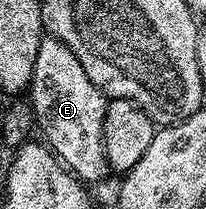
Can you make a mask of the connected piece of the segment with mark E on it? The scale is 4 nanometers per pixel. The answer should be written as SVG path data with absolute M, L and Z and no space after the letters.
M46 37L38 45L30 88L30 106L35 126L40 127L43 142L53 155L85 184L100 183L110 175L108 158L104 152L104 122L108 99L103 91L86 77L86 69L78 65L78 57L61 39Z

